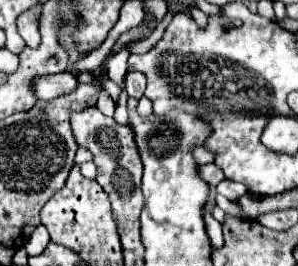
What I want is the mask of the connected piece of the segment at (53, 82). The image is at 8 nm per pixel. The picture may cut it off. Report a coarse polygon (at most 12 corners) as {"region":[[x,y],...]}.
{"region":[[69,72],[37,76],[33,94],[41,100],[73,92],[77,78]]}

